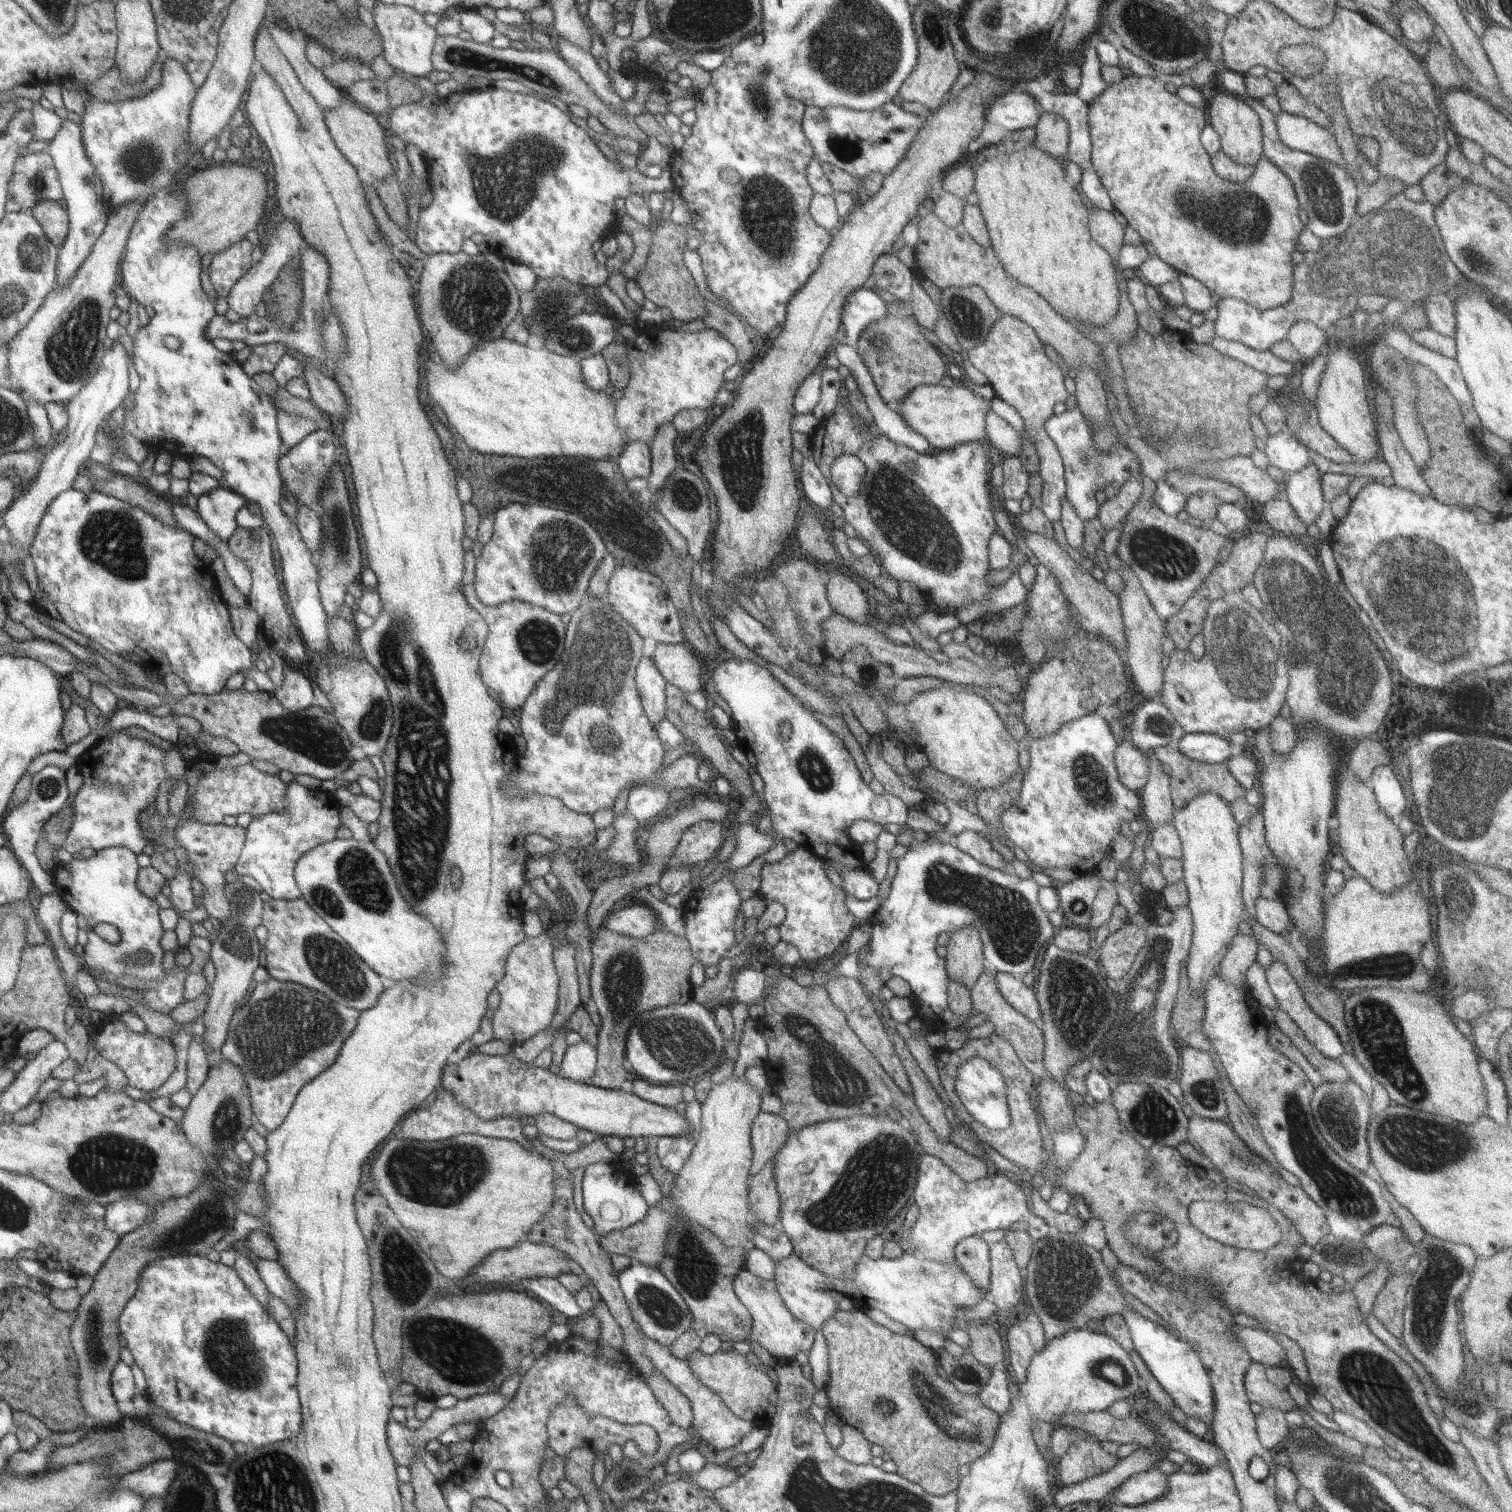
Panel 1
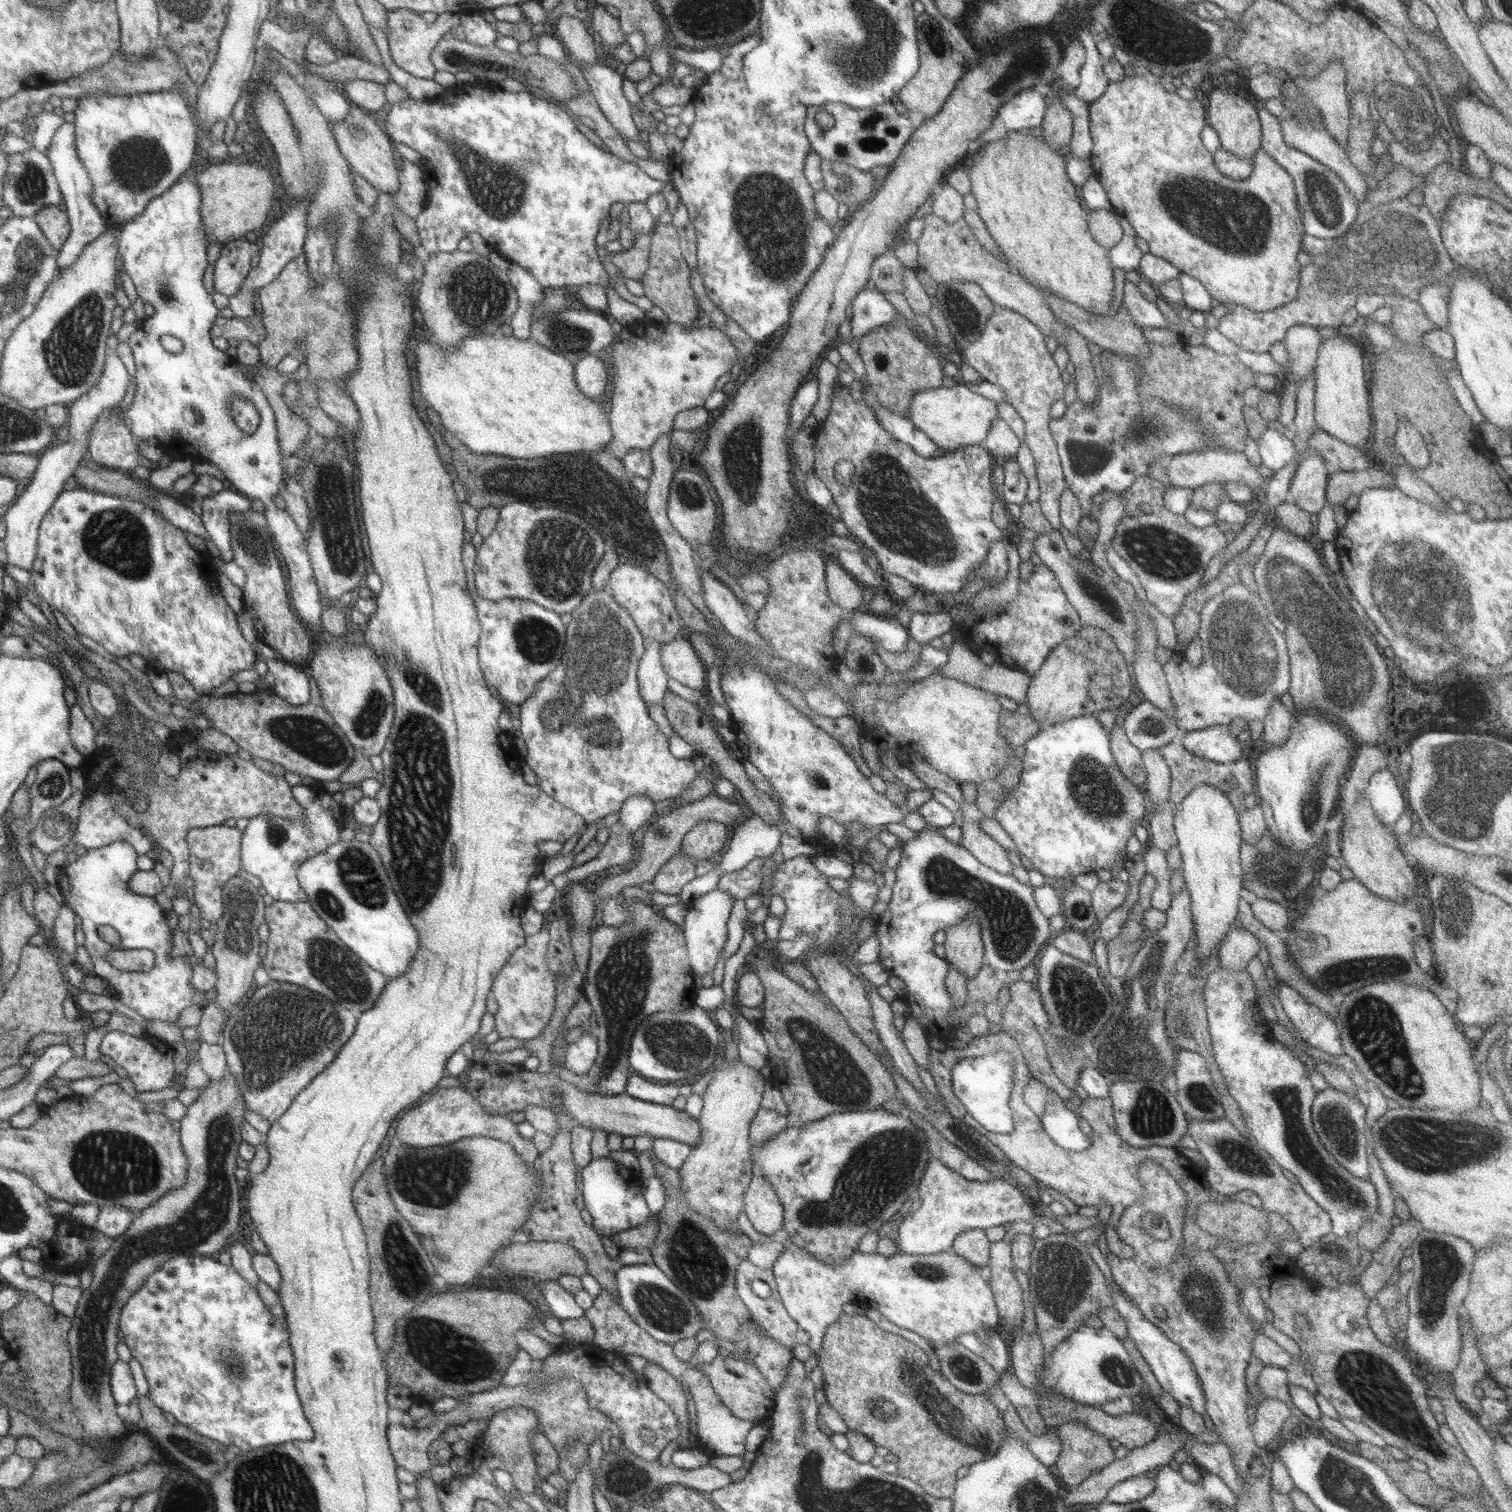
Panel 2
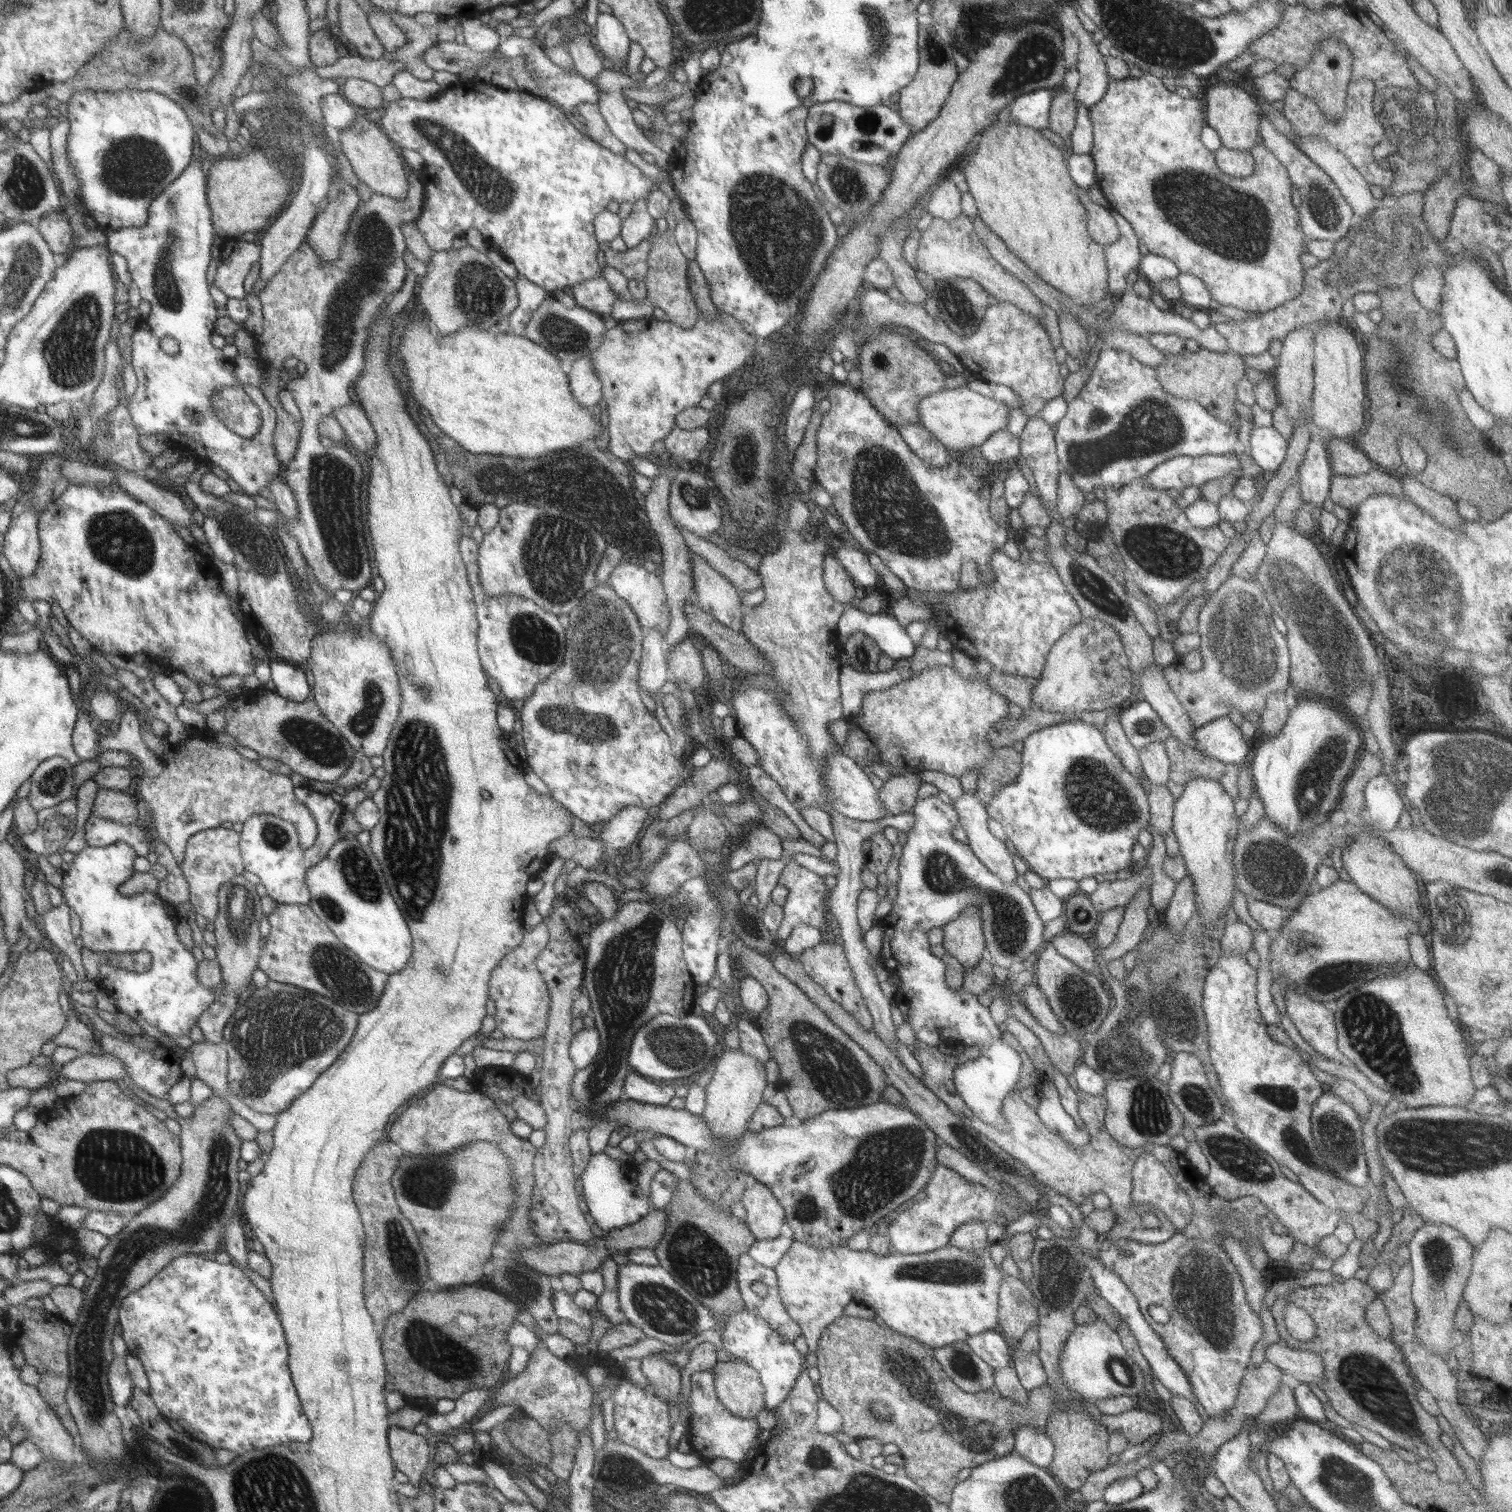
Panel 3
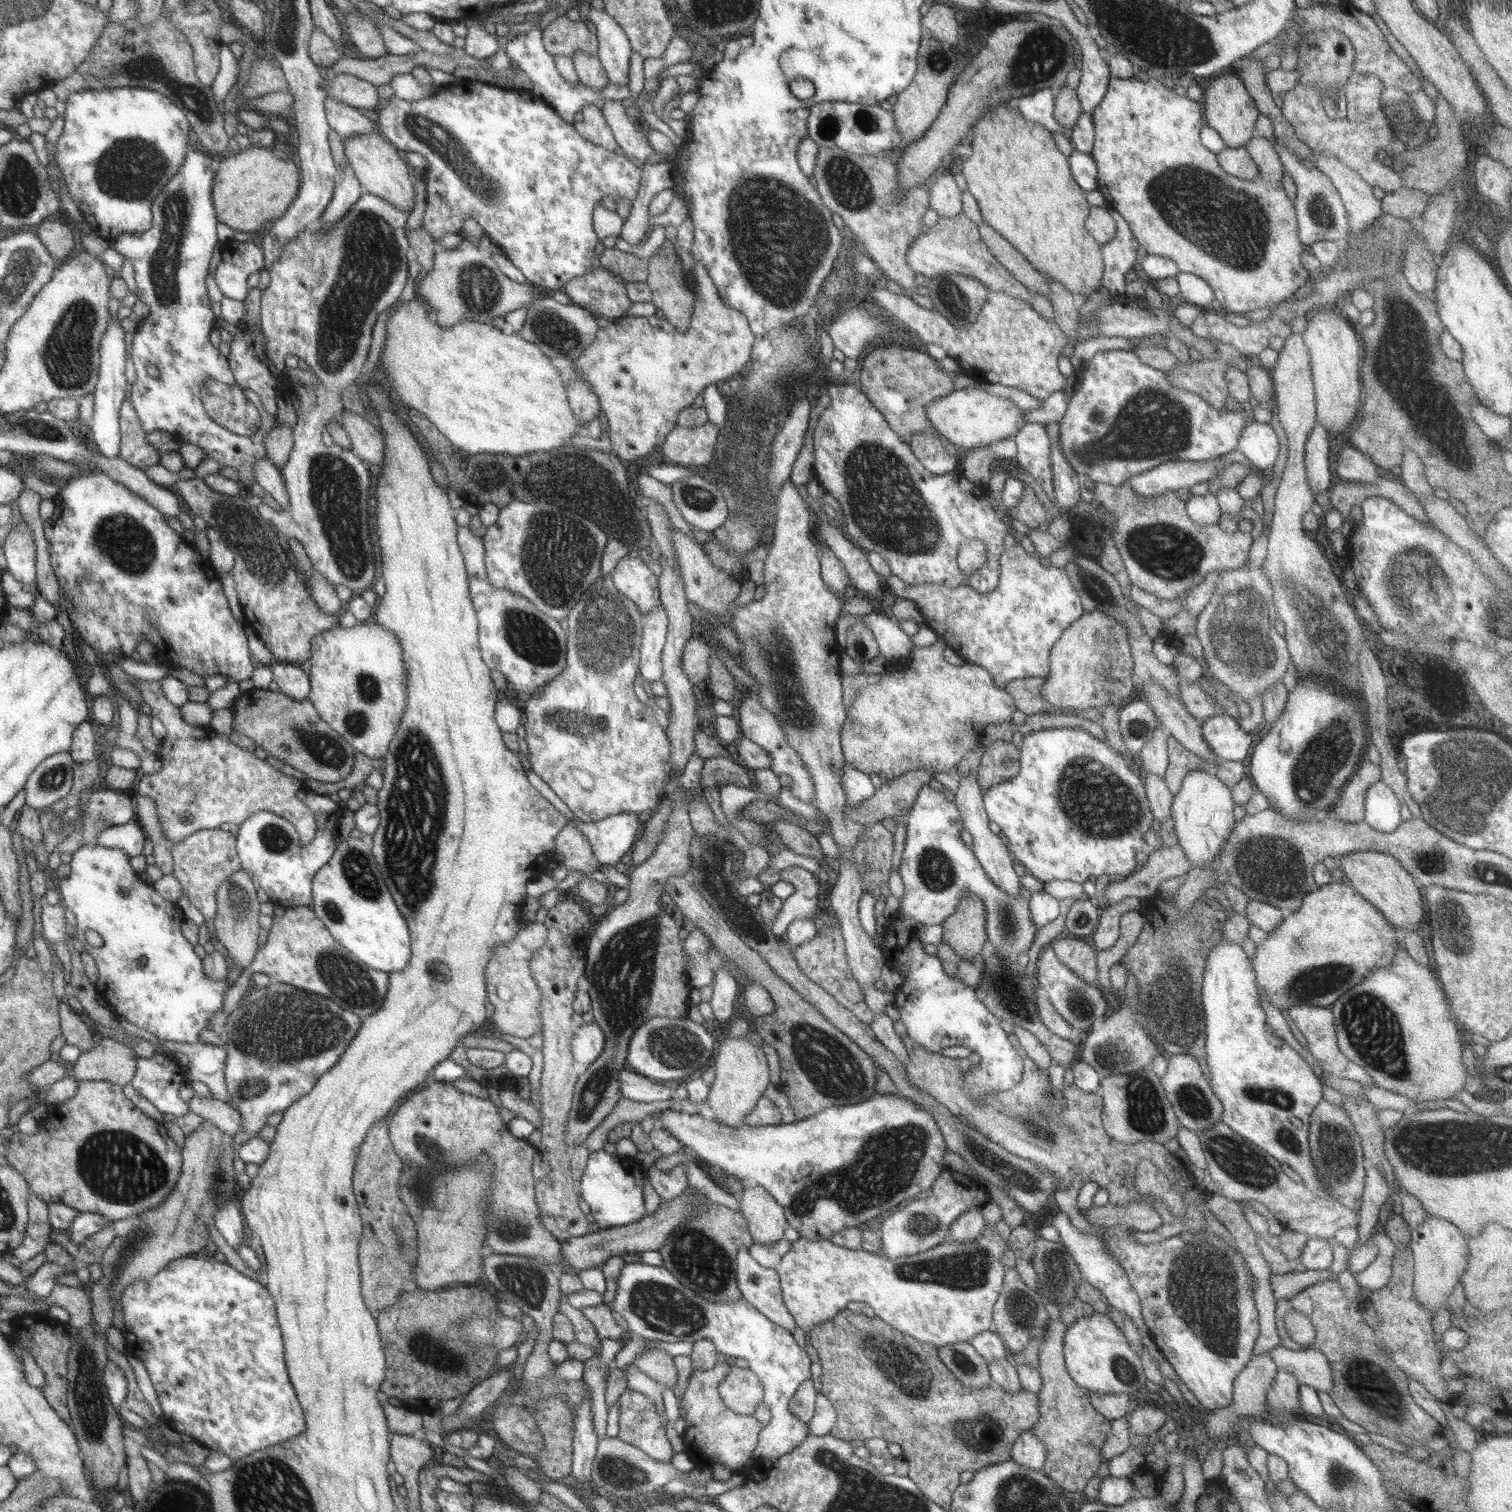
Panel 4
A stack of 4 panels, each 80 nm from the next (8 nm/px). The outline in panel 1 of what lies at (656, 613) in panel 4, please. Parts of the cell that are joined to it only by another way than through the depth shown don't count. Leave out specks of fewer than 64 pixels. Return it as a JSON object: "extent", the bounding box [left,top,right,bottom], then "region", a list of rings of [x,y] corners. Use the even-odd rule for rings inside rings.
{"extent":[635,656,669,725],"region":[[[650,656],[640,660],[639,670],[635,673],[644,712],[648,720],[656,725],[666,717],[666,686],[669,681],[660,674]]]}

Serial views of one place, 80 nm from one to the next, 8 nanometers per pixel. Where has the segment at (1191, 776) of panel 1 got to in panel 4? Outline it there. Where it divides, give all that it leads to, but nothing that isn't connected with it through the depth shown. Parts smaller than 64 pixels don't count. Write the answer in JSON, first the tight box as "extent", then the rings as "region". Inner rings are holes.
{"extent":[1164,737,1210,795],"region":[[[1174,737],[1167,738],[1169,765],[1164,779],[1172,795],[1176,795],[1183,783],[1183,778],[1195,770],[1208,771],[1210,763],[1202,760],[1197,754],[1186,750]]]}

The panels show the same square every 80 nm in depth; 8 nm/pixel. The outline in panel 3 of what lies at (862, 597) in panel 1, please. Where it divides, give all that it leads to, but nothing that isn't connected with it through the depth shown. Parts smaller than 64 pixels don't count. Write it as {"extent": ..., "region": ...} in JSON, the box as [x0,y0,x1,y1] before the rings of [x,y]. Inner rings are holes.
{"extent":[823,553,858,608],"region":[[[828,553],[824,557],[823,579],[825,587],[834,601],[843,603],[847,608],[854,606],[858,601],[856,598],[856,584],[834,554]]]}

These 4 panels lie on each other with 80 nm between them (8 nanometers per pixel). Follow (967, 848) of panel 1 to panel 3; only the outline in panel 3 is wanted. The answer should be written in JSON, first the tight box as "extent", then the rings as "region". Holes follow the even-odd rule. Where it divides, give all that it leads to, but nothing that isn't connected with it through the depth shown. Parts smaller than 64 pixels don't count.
{"extent":[953,792,1019,883],"region":[[[964,792],[953,801],[953,808],[960,818],[959,826],[966,831],[972,853],[1002,882],[1016,883],[1019,875],[1013,864],[1013,851],[990,833],[987,808],[978,801],[978,796]]]}

